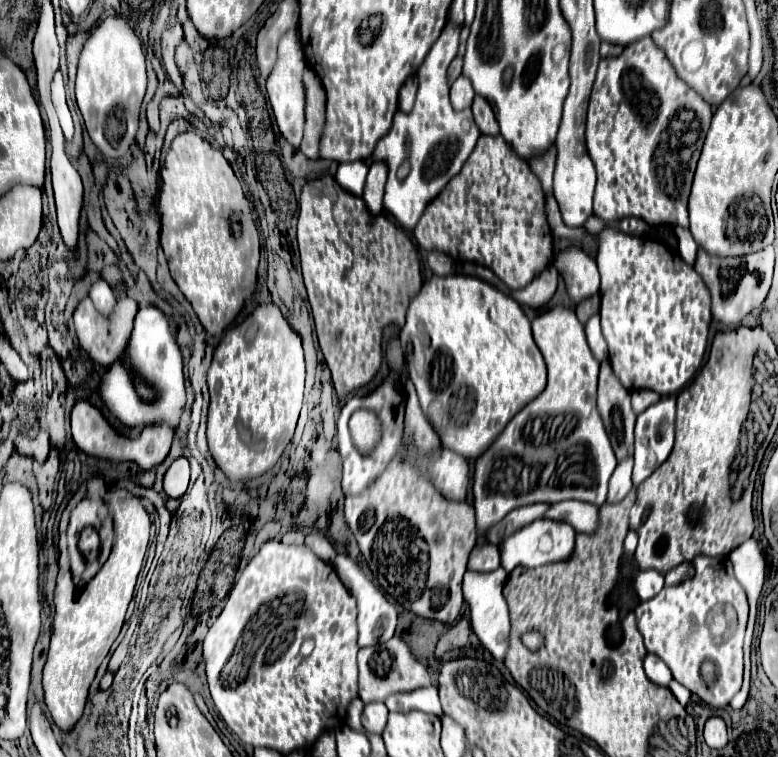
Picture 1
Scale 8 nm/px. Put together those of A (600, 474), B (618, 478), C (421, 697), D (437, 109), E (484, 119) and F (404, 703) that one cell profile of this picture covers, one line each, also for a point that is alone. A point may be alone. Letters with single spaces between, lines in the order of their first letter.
A
B
C F
D
E

